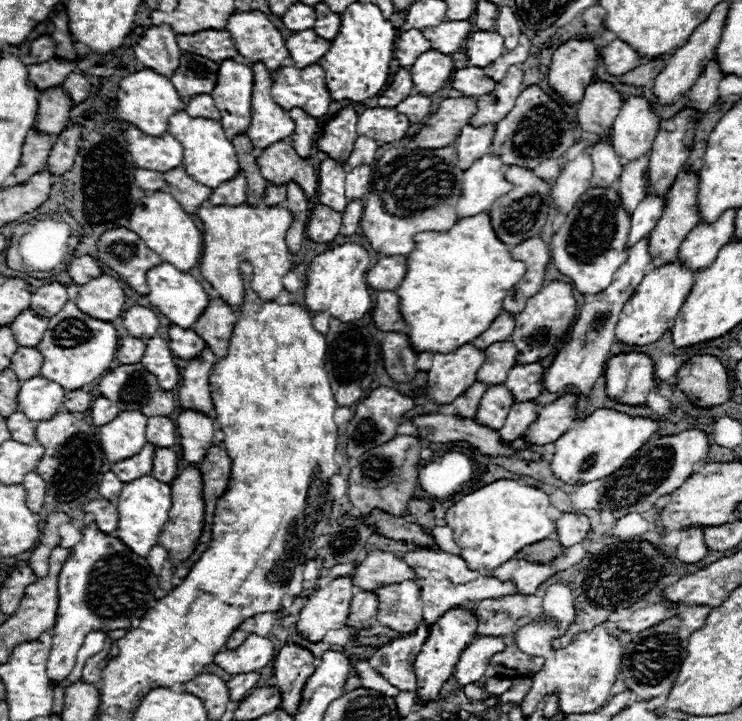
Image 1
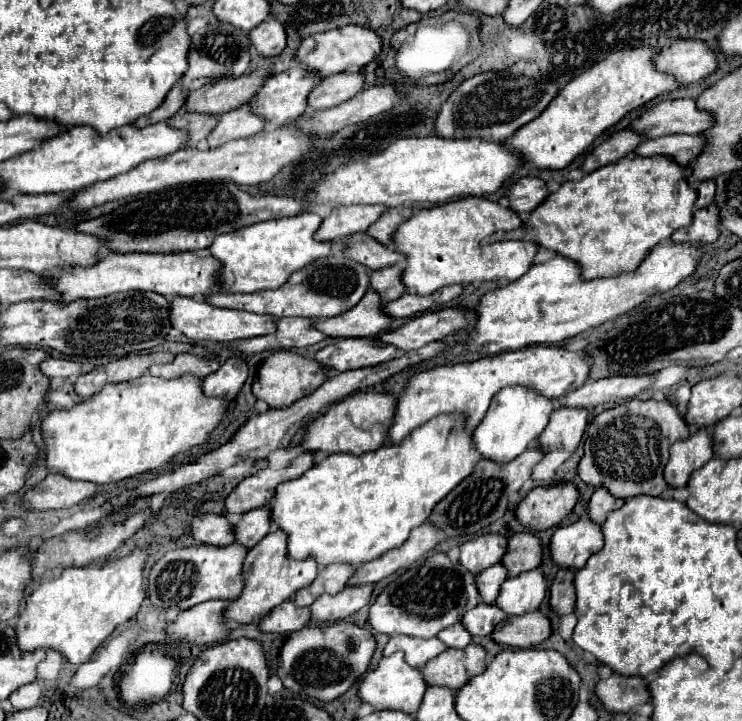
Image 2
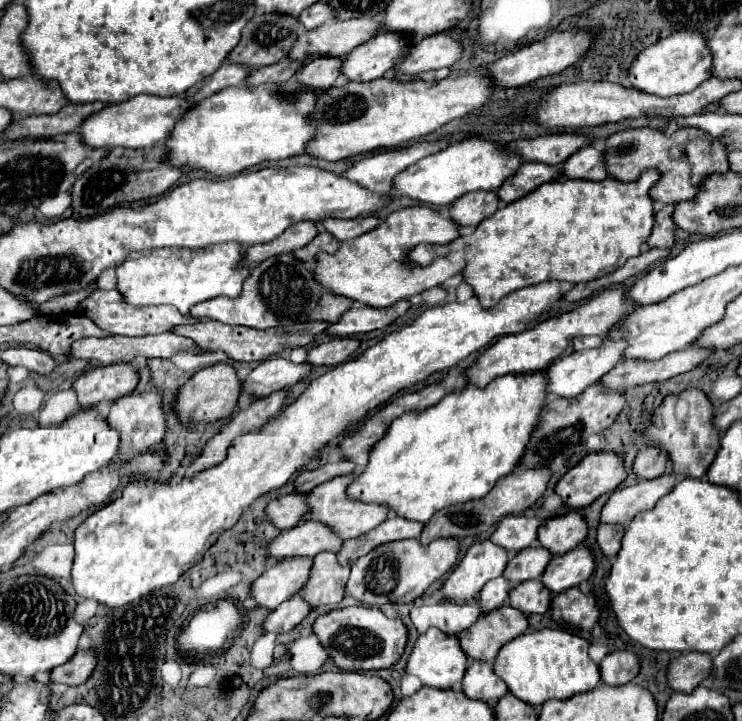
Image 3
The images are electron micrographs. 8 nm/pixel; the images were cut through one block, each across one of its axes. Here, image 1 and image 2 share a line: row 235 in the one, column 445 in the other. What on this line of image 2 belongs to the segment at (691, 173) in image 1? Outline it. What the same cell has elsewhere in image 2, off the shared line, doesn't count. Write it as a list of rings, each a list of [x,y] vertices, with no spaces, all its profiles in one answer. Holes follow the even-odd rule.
[[[470,644],[464,650],[444,650],[422,668],[422,676],[428,686],[444,686],[460,690],[470,678],[478,676],[486,668],[486,650]]]

